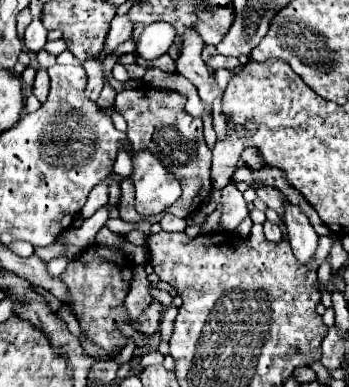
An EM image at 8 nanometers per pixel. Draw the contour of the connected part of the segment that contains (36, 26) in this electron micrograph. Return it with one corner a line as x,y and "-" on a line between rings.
36,18
32,20
32,24
26,28
26,34
24,34
24,46
28,52
40,52
46,44
46,34
48,30
42,26
42,20

